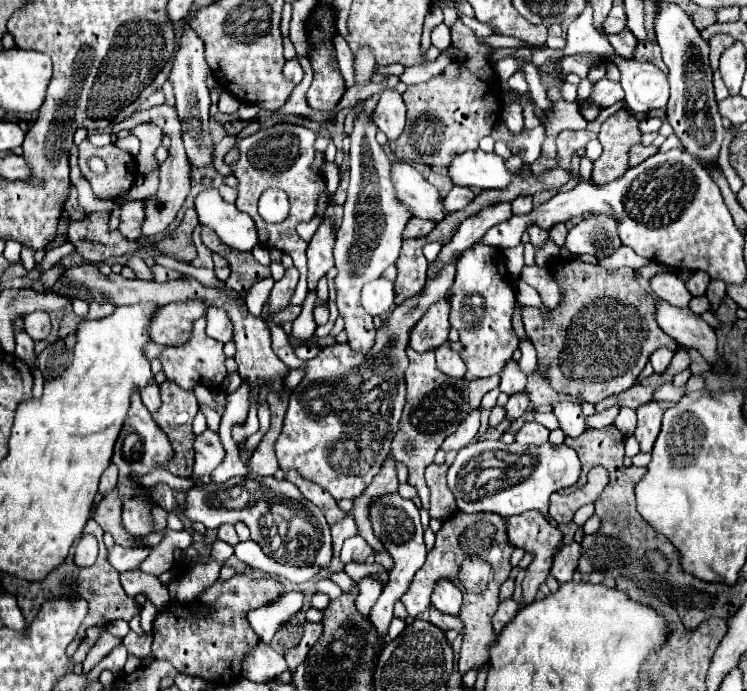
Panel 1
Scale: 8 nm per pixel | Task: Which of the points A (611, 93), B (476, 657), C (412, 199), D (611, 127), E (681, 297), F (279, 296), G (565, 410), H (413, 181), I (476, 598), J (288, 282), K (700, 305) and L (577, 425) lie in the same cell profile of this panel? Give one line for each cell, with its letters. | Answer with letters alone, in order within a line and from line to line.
A
B I
C H
D
E
F J
G L
K

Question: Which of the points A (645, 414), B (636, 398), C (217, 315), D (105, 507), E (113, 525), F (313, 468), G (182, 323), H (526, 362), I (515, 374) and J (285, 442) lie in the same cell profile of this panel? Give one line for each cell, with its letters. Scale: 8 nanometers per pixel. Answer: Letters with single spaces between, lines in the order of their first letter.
A
B
C
D E
F J
G
H
I

